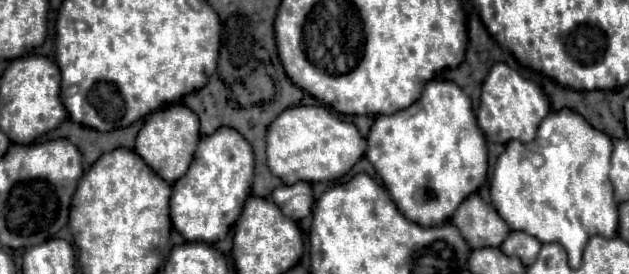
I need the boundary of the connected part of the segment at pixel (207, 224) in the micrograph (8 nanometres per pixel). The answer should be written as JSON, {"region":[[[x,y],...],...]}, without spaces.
{"region":[[[218,128],[214,134],[202,136],[188,172],[172,186],[170,218],[174,228],[188,242],[214,244],[222,240],[242,212],[250,194],[252,176],[254,152],[242,134],[232,128]]]}

